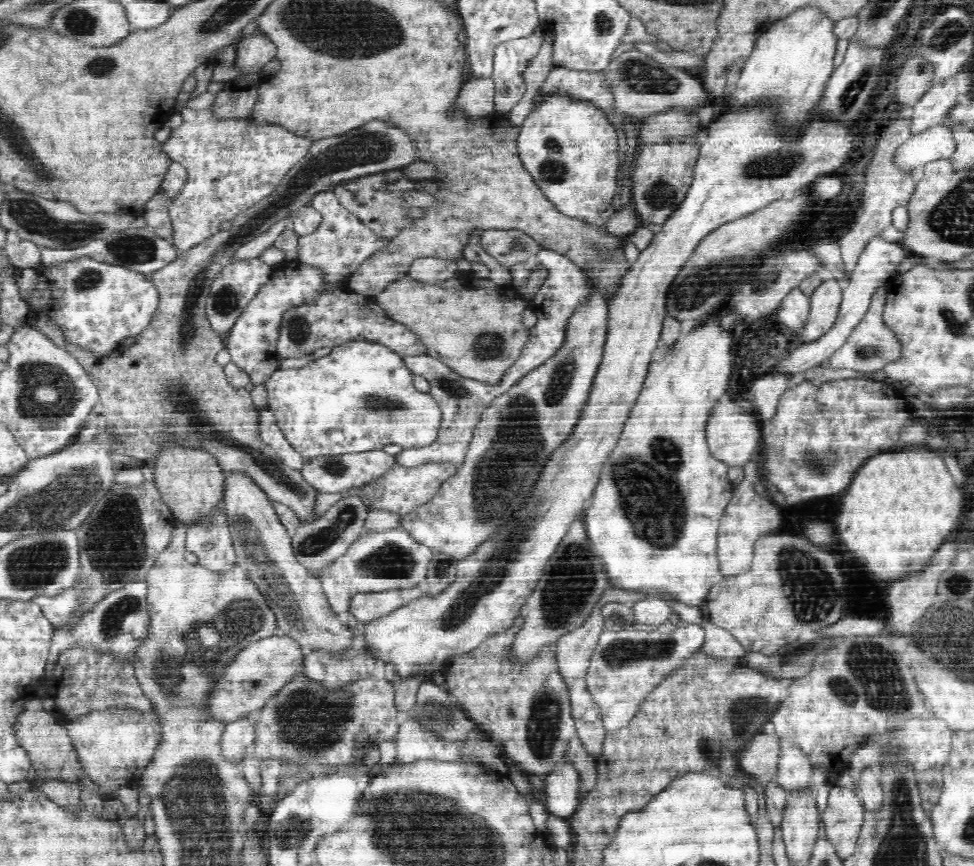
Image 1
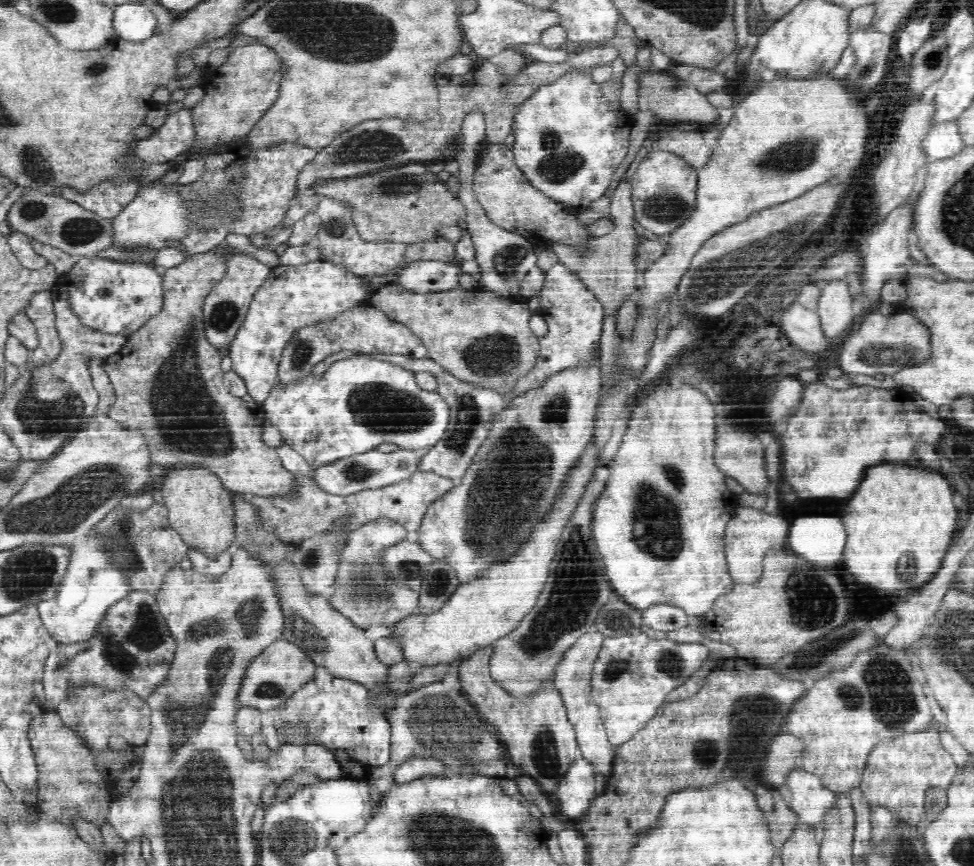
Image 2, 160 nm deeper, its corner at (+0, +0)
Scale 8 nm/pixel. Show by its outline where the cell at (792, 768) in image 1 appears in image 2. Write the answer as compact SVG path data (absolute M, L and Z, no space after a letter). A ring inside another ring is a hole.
M796 768L788 774L783 788L776 790L797 813L799 824L823 826L826 814L834 808L837 794L827 789L811 772Z

